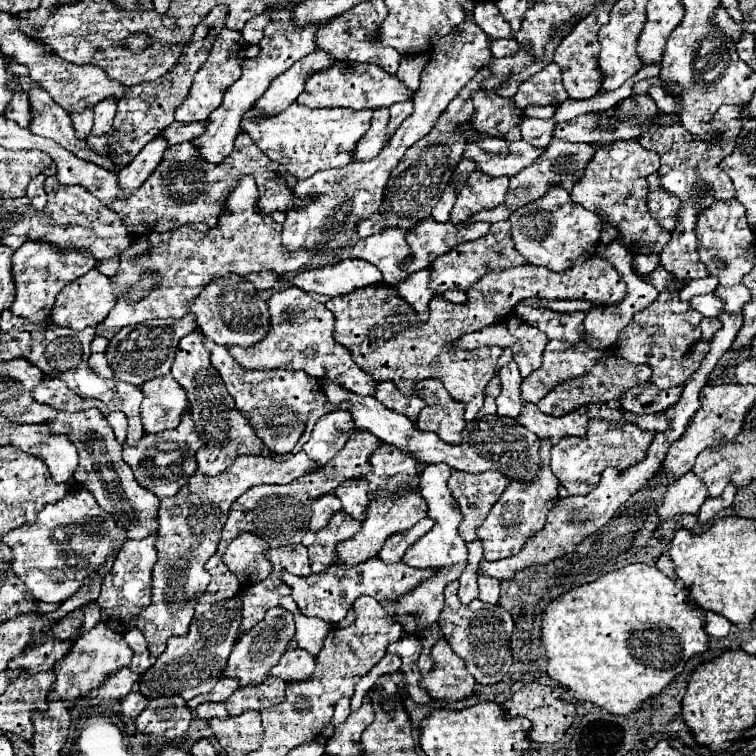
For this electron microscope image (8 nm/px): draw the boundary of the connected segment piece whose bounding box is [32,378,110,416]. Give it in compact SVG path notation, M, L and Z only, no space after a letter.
M44 378L44 384L36 386L32 390L32 396L36 400L42 400L42 404L50 404L52 408L56 410L68 410L68 412L78 412L78 410L84 410L84 408L100 408L106 416L110 414L108 408L104 408L104 404L100 404L98 400L92 400L92 398L82 398L82 396L76 396L62 380L56 380L56 378Z

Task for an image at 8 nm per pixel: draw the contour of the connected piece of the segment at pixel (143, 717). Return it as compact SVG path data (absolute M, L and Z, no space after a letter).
M160 696L150 700L150 704L136 718L136 728L144 734L154 734L166 740L182 738L190 724L190 708L180 696Z

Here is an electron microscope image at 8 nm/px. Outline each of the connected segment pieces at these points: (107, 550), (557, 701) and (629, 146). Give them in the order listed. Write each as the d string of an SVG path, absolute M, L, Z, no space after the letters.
M78 484L78 490L60 502L46 504L36 522L22 524L2 540L12 548L14 574L26 584L26 590L40 602L64 602L80 590L90 572L120 550L126 538L126 528L120 528L116 518L96 504L84 484Z
M530 682L530 684L522 686L516 694L512 694L502 704L502 710L504 710L506 718L516 718L516 716L528 718L532 722L532 728L528 732L530 740L542 742L542 744L558 742L562 738L562 734L570 728L570 724L574 722L574 716L576 716L576 706L572 702L564 702L562 698L558 698L558 694L550 686L544 686L540 682Z
M636 138L602 146L598 142L592 142L592 148L594 156L584 168L582 178L576 180L570 192L572 200L592 212L604 212L608 216L608 222L622 232L624 244L632 254L660 254L660 248L664 248L664 244L668 242L670 232L658 228L656 220L648 214L646 208L646 176L660 168L660 158L656 156L656 152L642 148Z

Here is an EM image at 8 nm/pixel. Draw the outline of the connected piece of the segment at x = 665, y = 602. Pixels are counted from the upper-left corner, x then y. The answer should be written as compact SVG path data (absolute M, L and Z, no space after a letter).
M628 564L590 584L570 588L546 606L540 614L540 640L546 652L546 672L552 680L574 692L578 700L626 716L636 710L642 700L660 694L662 688L684 670L688 658L708 650L708 634L704 632L702 616L704 610L694 604L686 586L680 586L676 580L670 580L648 564Z

